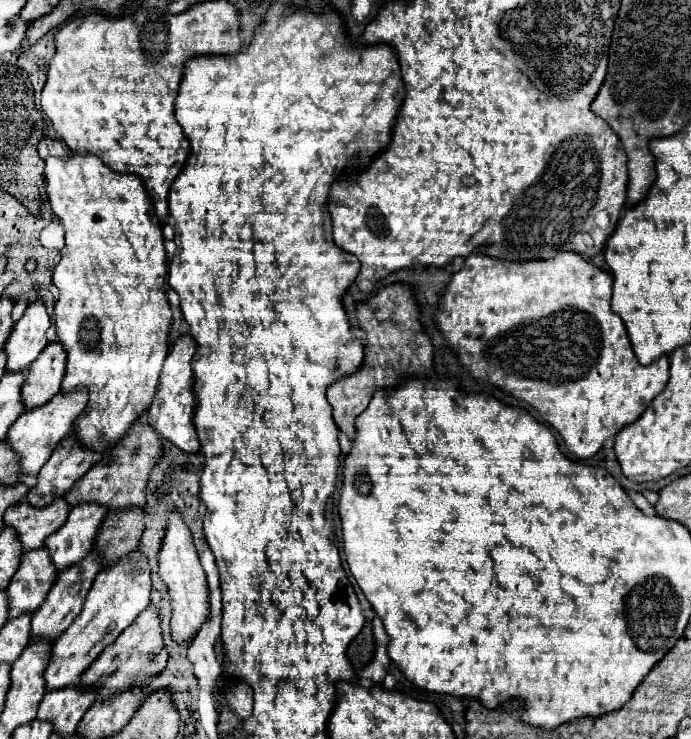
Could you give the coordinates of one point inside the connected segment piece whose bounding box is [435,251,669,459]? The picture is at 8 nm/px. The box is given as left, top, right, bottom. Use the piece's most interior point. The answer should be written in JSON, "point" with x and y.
{"point":[580,373]}

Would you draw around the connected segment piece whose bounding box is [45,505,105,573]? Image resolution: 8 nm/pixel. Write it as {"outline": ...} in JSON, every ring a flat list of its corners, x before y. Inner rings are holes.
{"outline":[[77,505,71,509,67,521,45,539,45,549,57,573,77,565,89,555,103,517,105,511,101,505]]}

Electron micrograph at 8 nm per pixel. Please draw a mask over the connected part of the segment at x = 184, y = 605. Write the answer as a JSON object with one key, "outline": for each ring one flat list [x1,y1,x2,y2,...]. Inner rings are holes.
{"outline":[[181,511,169,513,169,523,165,527,165,537,161,541,161,549,157,553,159,577,169,593,171,603,171,639,179,645,187,645,195,639,201,627,207,623,211,605,209,605,209,585,205,571,199,563,199,553,193,543,193,535,181,515]]}

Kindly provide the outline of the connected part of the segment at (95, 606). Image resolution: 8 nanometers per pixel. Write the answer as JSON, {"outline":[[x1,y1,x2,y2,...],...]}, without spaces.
{"outline":[[133,551,127,557,123,557,117,565,99,571,83,603,83,611,77,615,71,627,51,645,51,659,43,673,47,693,77,683,83,669,87,669,97,659,101,649,111,645,119,637,119,633,125,627,129,627,135,621,135,617,149,605,151,593,149,573,151,567,145,555,139,551]]}

